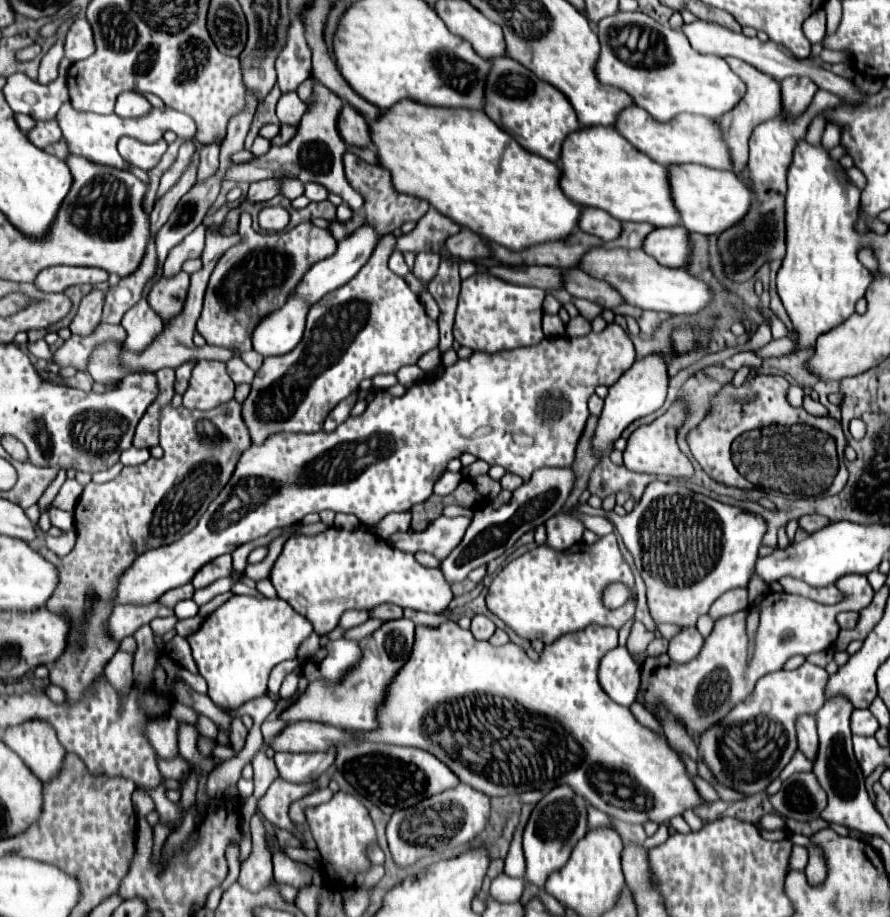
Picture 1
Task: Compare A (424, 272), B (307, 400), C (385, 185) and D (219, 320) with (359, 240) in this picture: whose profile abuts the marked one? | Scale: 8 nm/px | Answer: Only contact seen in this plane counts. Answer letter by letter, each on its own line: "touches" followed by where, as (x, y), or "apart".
A: apart
B: touches (322, 299)
C: touches (373, 226)
D: touches (289, 294)

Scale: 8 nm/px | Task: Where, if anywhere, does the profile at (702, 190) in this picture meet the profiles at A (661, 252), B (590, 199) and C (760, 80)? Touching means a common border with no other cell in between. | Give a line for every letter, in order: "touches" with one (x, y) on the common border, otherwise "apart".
A: touches (684, 227)
B: touches (671, 196)
C: touches (736, 175)

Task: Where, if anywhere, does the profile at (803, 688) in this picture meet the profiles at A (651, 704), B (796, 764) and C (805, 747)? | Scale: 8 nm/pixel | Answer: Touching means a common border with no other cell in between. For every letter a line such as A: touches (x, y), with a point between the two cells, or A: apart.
A: touches (739, 702)
B: touches (787, 764)
C: touches (796, 727)

